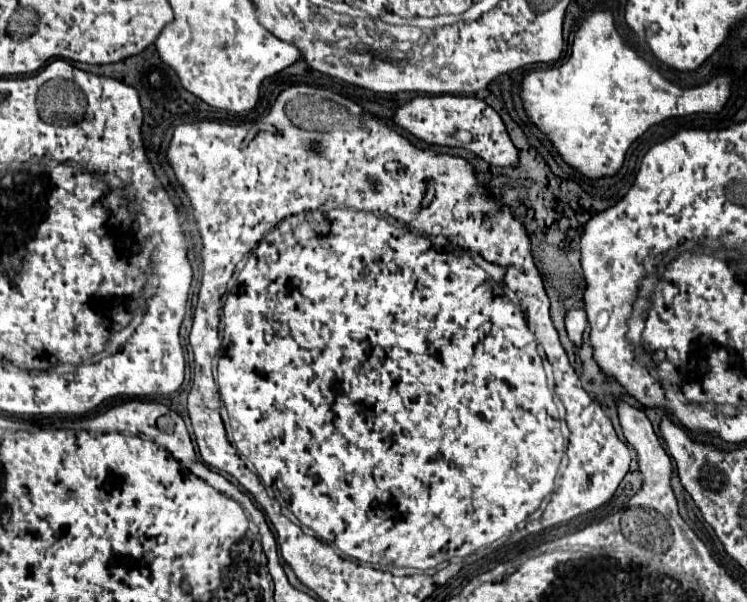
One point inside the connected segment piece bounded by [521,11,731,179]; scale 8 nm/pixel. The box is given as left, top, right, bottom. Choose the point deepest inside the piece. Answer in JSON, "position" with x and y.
{"position":[592,107]}

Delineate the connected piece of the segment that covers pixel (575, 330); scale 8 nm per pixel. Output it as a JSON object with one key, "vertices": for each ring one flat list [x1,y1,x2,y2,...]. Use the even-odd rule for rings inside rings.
{"vertices":[[575,309,575,311,569,311,567,317,565,317,565,327,567,327,567,333,569,333,569,339,575,343,575,345,581,345,581,335,587,327,587,319,585,319,585,313,581,309]]}

